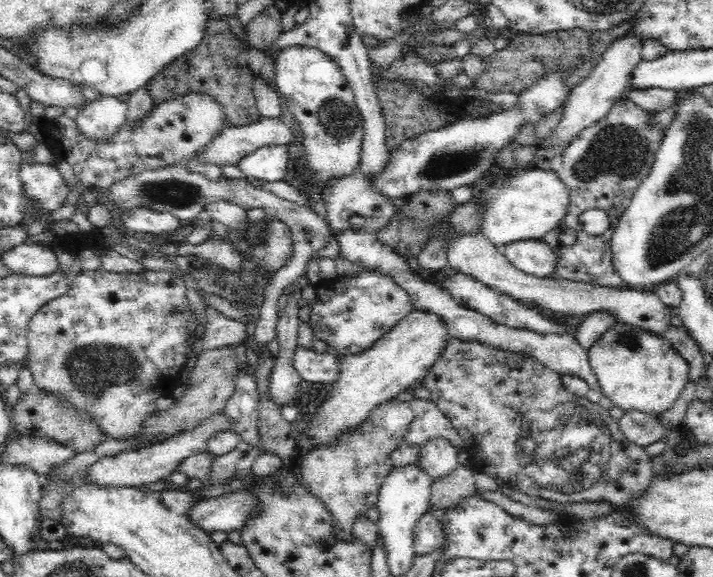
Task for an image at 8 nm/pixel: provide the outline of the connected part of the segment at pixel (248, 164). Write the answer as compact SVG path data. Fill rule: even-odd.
M264 146L243 156L238 168L245 176L252 176L264 182L278 182L288 170L288 146Z

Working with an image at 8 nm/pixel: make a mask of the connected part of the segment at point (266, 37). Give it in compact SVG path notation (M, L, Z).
M278 4L268 6L258 12L250 24L246 24L246 35L248 35L250 48L265 52L280 36L283 32L280 19L282 11Z

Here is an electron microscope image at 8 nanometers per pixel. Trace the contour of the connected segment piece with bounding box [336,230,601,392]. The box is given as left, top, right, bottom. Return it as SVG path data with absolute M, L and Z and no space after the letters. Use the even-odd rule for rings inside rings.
M344 230L337 234L336 240L338 241L340 252L350 262L354 262L354 264L364 269L387 276L396 286L408 293L414 309L430 311L442 317L446 323L447 330L453 338L463 342L478 342L479 345L528 357L542 364L548 370L558 373L560 376L567 375L582 378L582 380L588 383L590 389L601 392L600 383L598 383L590 365L588 352L584 351L576 343L572 334L538 334L530 330L514 329L500 325L483 314L462 308L462 305L458 304L445 290L431 283L424 276L414 273L414 270L402 256L394 254L394 251L390 250L390 248L380 244L375 237L375 233Z

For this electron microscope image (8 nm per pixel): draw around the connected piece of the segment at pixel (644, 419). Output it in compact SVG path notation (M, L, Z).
M638 410L625 412L618 419L618 424L626 438L638 446L650 446L658 440L663 440L666 436L666 427L662 425L658 417Z

